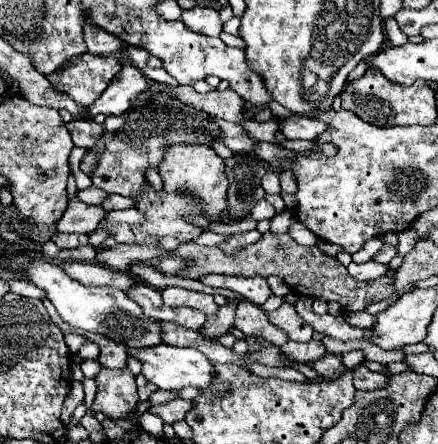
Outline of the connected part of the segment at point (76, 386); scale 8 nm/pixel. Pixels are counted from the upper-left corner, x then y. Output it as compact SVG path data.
M71 382L71 390L65 398L65 404L63 404L63 412L61 412L61 422L65 422L65 426L69 424L69 418L73 416L73 410L77 404L81 404L81 400L85 398L83 394L83 384L79 382Z

